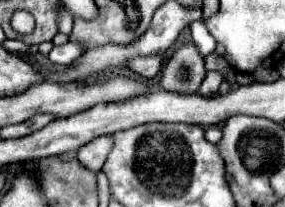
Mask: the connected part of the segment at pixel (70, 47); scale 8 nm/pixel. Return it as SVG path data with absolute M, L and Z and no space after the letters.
M67 42L63 46L53 46L53 50L49 52L49 60L53 64L63 64L63 66L69 66L73 64L79 56L81 56L81 46L73 44L73 42Z

